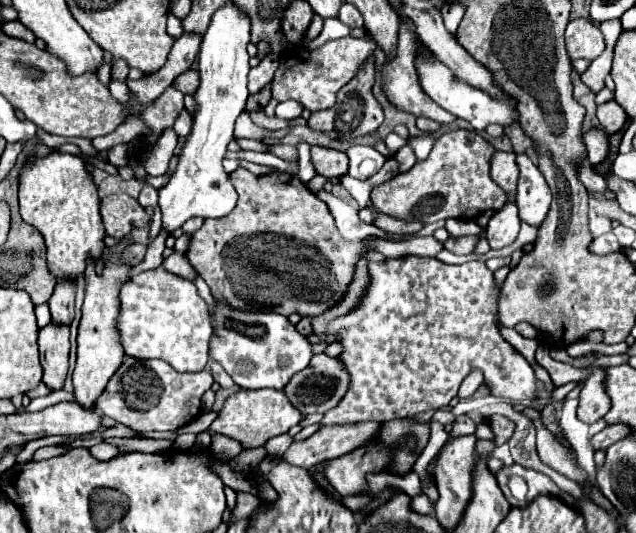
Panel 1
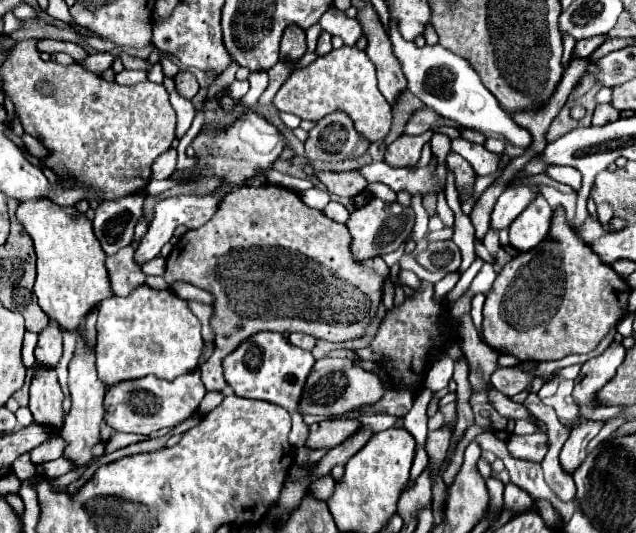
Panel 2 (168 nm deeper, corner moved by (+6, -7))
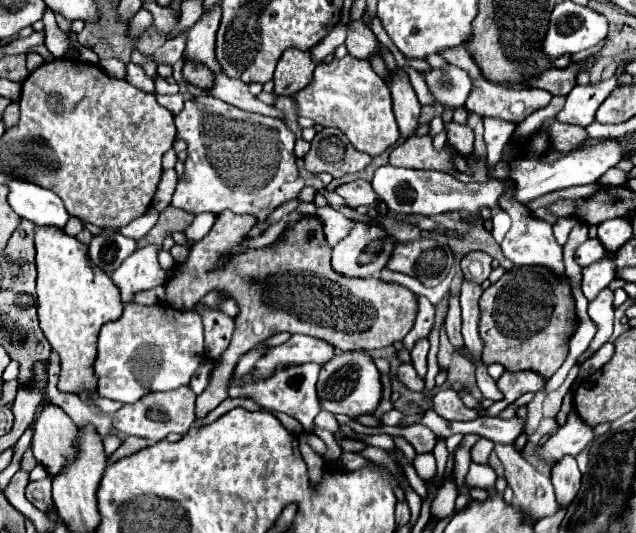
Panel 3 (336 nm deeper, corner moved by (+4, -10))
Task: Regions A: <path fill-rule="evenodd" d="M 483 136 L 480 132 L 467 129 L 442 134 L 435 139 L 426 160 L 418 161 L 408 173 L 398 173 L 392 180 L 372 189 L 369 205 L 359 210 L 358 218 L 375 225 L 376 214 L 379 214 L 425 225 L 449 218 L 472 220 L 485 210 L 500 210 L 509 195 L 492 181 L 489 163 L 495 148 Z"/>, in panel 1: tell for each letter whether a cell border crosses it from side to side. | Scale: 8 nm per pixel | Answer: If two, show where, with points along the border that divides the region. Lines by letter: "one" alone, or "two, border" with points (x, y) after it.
A: one

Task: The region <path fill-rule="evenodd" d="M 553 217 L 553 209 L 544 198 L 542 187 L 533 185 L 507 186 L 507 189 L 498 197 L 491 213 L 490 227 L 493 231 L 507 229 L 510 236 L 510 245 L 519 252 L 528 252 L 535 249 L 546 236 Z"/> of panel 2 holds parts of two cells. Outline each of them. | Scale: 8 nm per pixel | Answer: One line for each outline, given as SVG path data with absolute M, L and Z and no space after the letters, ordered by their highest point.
M533 185L507 186L507 189L498 197L491 213L490 227L493 231L509 229L514 219L536 198L536 194L542 191L542 187Z
M538 192L523 213L510 224L510 245L519 252L535 249L546 236L553 217L553 209L544 198L543 192Z

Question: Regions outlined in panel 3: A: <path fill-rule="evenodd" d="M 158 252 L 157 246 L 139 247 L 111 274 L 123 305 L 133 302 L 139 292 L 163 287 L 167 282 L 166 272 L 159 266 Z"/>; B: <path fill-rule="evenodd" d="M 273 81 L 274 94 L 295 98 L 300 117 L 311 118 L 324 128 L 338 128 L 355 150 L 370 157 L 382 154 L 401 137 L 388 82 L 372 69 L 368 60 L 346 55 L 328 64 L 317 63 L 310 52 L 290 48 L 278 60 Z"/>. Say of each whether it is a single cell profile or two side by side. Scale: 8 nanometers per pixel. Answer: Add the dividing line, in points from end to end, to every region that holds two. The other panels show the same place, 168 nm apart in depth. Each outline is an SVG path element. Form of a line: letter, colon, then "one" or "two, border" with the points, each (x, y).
A: one
B: two, border (317, 63), (309, 83), (293, 96)

